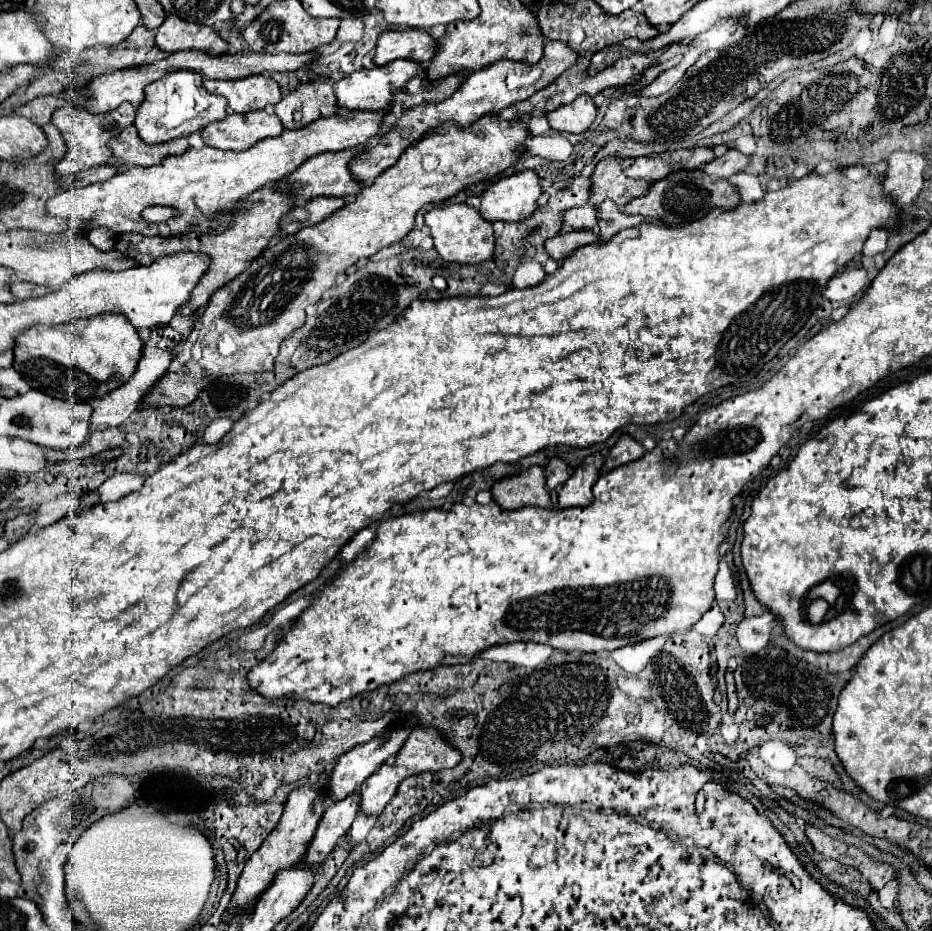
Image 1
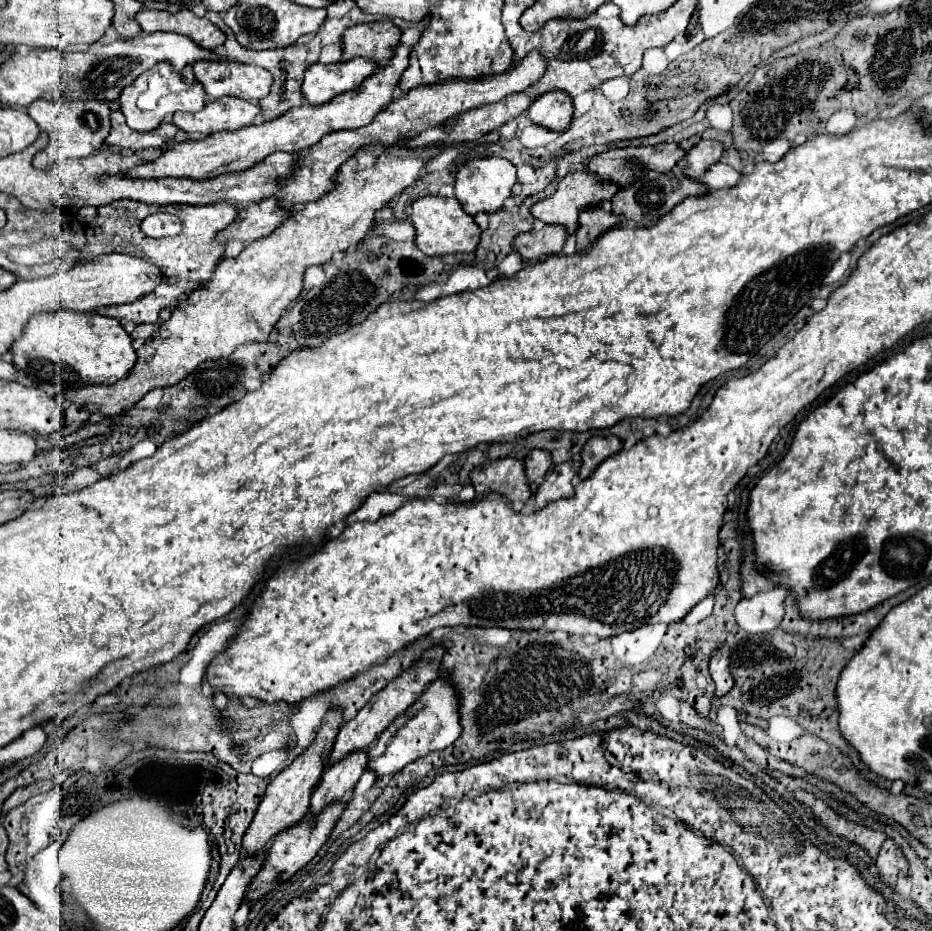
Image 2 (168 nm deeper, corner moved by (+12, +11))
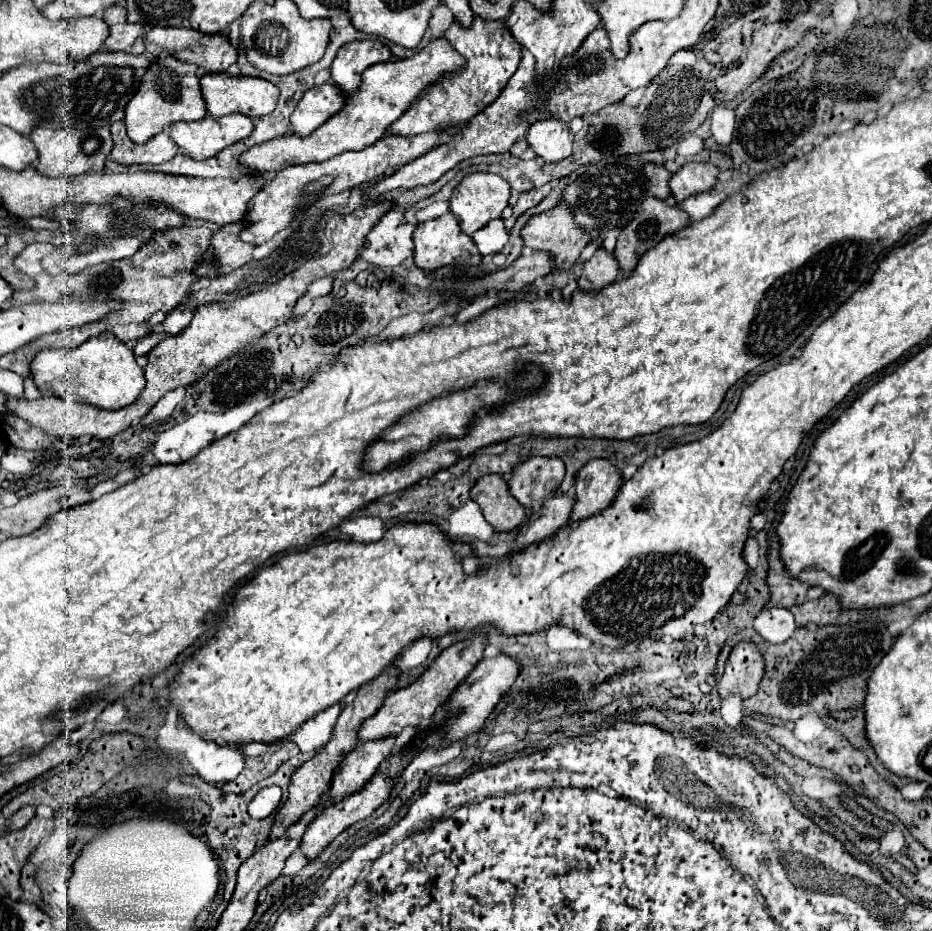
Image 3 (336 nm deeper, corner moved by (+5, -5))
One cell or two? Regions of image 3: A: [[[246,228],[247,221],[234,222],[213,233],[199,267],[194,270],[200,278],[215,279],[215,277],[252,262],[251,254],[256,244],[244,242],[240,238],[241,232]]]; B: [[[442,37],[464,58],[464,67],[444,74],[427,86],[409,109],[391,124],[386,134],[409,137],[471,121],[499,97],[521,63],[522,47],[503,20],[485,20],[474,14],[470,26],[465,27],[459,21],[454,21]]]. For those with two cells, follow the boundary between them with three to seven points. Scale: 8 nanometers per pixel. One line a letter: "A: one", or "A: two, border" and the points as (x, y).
A: one
B: one

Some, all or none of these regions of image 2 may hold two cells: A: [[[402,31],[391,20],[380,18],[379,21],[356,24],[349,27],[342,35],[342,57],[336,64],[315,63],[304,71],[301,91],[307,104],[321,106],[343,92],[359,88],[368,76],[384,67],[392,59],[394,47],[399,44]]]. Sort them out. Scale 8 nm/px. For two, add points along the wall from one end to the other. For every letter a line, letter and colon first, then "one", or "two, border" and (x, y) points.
A: two, border (340, 62), (359, 56), (371, 59), (381, 66)

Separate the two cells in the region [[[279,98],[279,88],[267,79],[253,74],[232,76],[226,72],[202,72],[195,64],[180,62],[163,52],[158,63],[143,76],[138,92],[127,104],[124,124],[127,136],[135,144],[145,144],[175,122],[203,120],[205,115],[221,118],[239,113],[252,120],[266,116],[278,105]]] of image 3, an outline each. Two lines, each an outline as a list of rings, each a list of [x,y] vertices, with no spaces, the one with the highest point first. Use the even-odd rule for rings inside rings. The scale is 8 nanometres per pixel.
[[[166,52],[160,54],[158,63],[146,72],[138,92],[127,104],[124,119],[127,136],[135,144],[145,144],[175,122],[203,120],[208,112],[201,92],[201,72],[195,64],[180,62]]]
[[[201,72],[200,86],[205,100],[208,115],[221,118],[227,114],[244,114],[252,120],[270,114],[278,105],[280,90],[267,79],[255,77],[253,74],[239,76],[228,75],[226,72]]]

